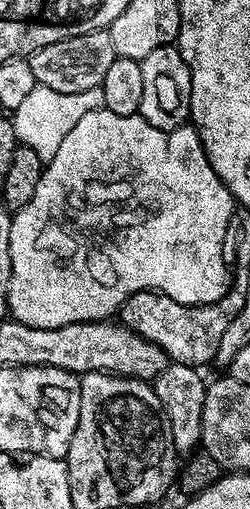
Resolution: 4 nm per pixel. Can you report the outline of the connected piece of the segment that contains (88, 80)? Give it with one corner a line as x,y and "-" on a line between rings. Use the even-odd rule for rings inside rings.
103,30
80,34
76,38
64,38
64,42
44,46
31,52
28,61
37,85
56,90
57,93
80,94
93,88
100,88
108,70
112,70
112,62
118,57
118,51
112,42
112,34
109,30

